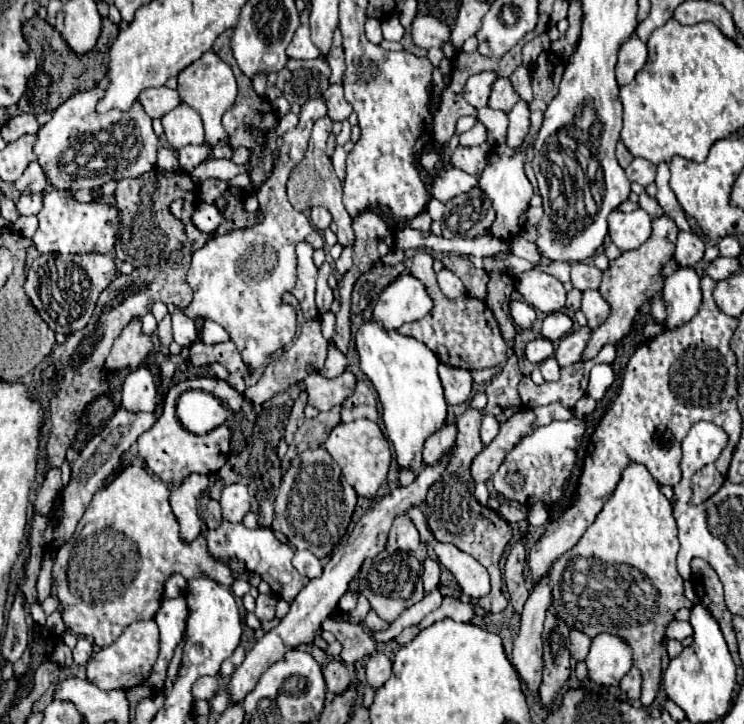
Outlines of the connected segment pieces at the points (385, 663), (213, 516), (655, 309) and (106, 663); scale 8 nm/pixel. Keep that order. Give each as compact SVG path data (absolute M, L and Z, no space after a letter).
M375 651L373 655L369 655L365 671L367 671L367 685L379 689L391 675L391 659L385 653Z
M209 489L203 493L199 505L201 505L201 515L203 515L205 525L209 529L217 529L221 523L221 505L219 505L219 501L209 497Z
M661 297L651 299L651 315L655 317L657 323L663 323L665 321L665 305L663 305L663 299Z
M155 621L131 623L109 647L99 649L87 663L87 681L95 683L103 691L131 689L147 681L153 663L159 655L159 629Z

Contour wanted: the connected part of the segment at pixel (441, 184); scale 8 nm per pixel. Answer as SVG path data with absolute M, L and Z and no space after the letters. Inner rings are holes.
M451 167L433 181L431 195L439 201L449 201L455 195L471 191L473 187L477 187L477 183L479 183L479 175L469 175L469 173L463 173L461 169Z

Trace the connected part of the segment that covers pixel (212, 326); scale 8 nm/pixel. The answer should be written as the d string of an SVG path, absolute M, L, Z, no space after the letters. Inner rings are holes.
M205 321L203 329L201 329L201 335L199 339L205 343L205 345L213 345L213 343L221 343L221 341L227 341L229 335L225 329L221 329L219 323L213 323L213 321Z

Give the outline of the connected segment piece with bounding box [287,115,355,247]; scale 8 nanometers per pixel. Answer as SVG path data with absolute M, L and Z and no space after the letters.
M327 115L321 117L319 121L315 121L315 125L313 125L313 129L311 129L309 149L307 149L303 161L291 171L291 177L289 177L289 183L287 183L287 195L289 195L291 205L293 205L297 211L307 211L307 209L313 207L313 205L325 207L325 209L333 215L333 221L337 223L339 243L345 247L345 245L353 245L355 235L353 235L353 227L351 227L351 217L349 217L349 213L345 211L343 201L341 201L341 195L343 195L341 181L337 179L337 175L335 175L335 171L333 171L331 159L325 155L325 143L327 143L327 137L329 137L329 133L331 133L331 123L333 123L333 121L331 121Z

